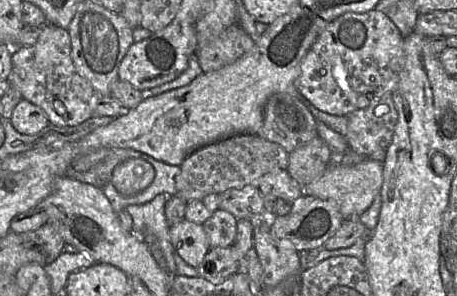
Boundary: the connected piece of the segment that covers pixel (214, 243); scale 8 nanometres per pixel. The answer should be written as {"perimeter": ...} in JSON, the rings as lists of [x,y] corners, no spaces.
{"perimeter":[[[218,209],[202,224],[210,248],[229,247],[236,243],[237,219],[228,211]]]}

